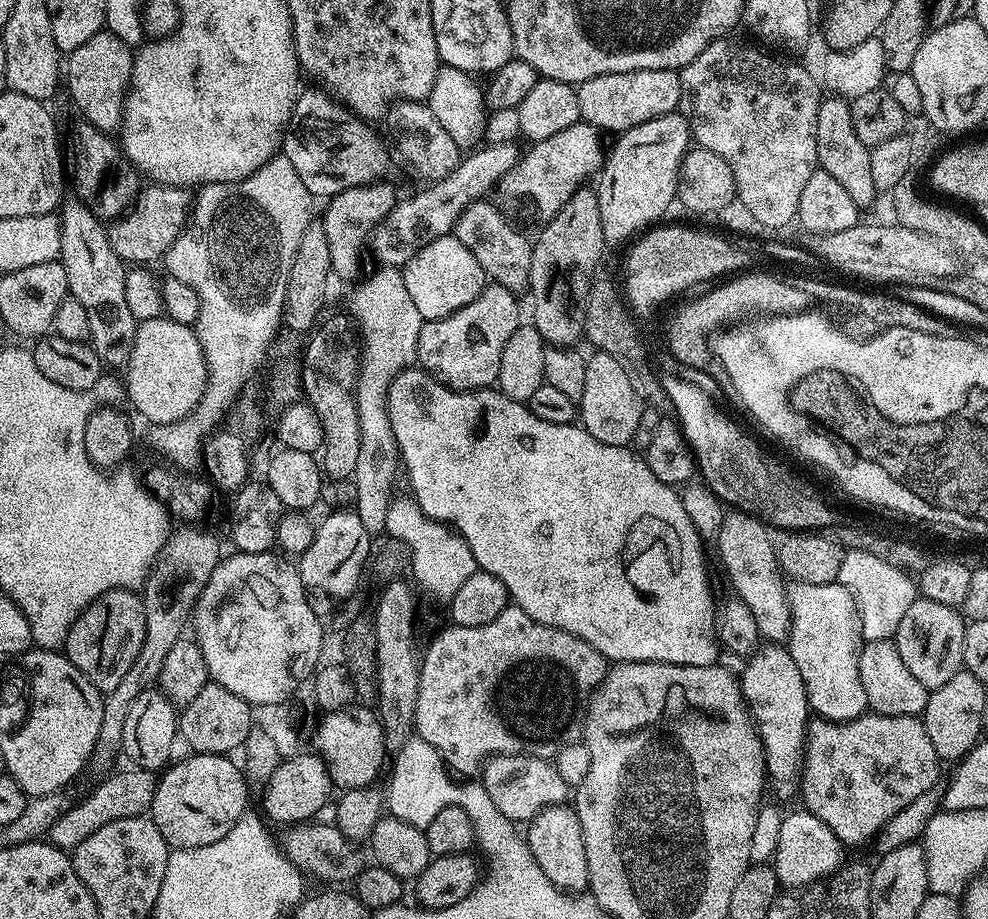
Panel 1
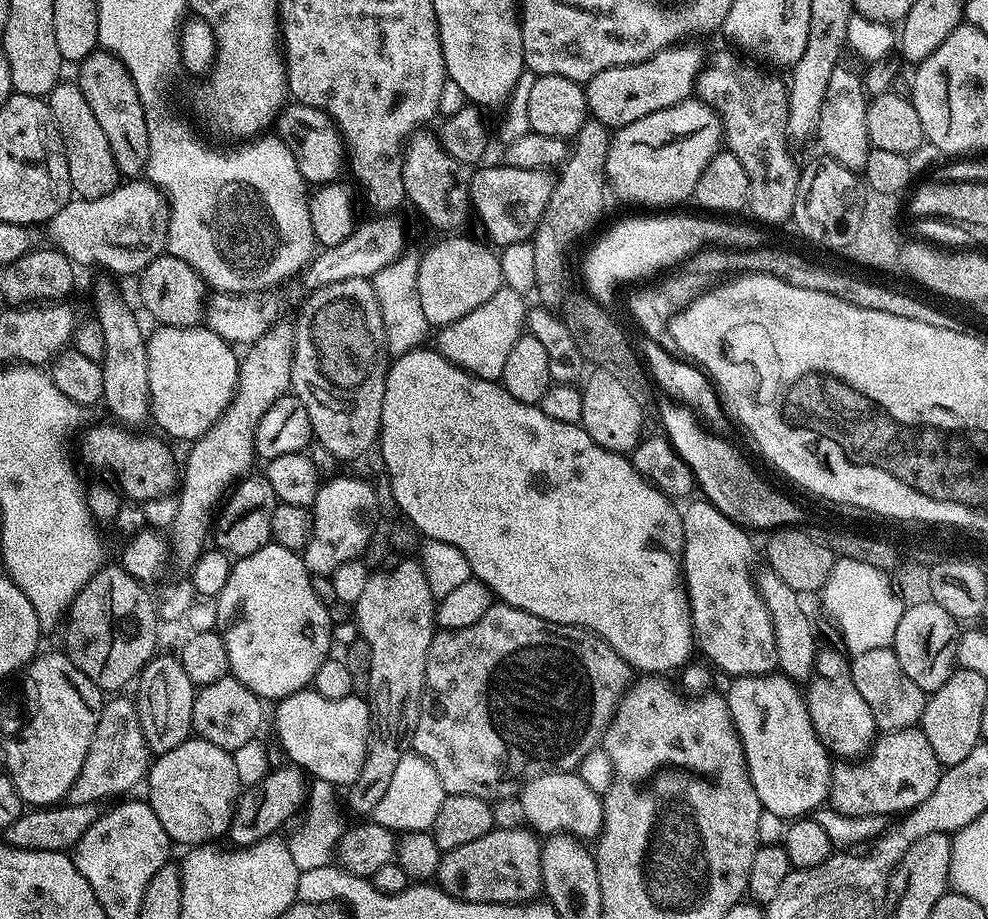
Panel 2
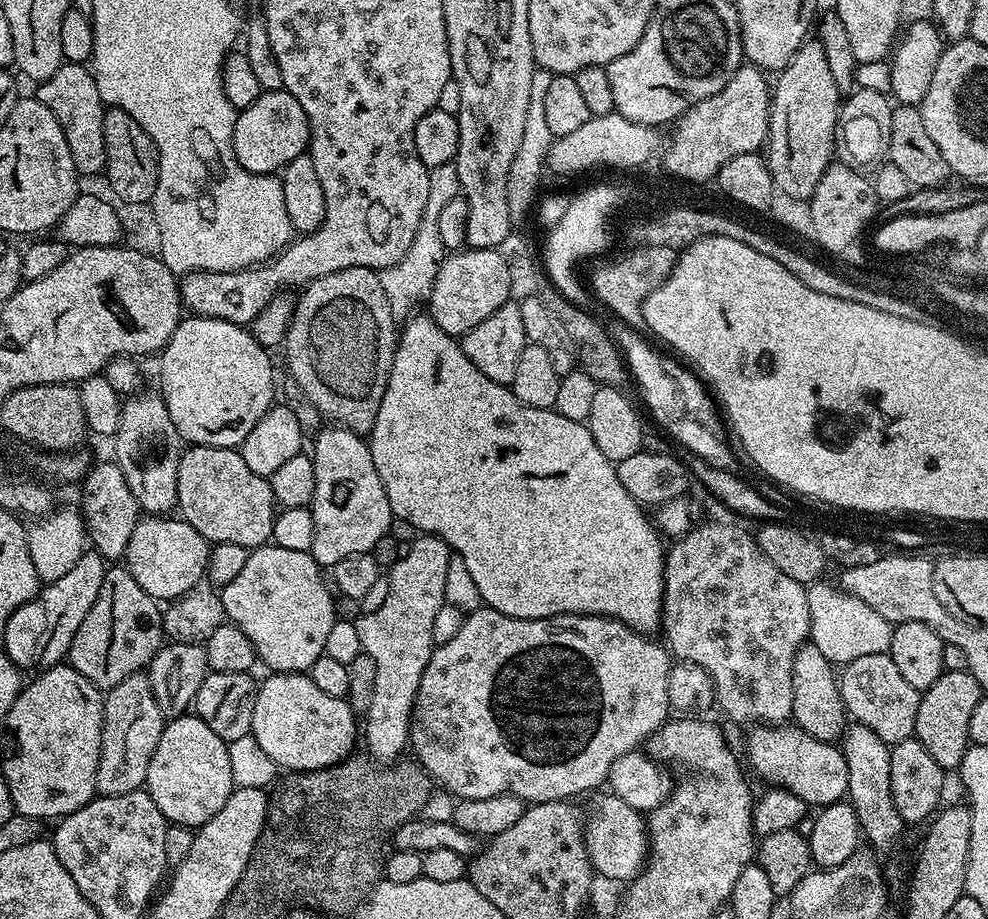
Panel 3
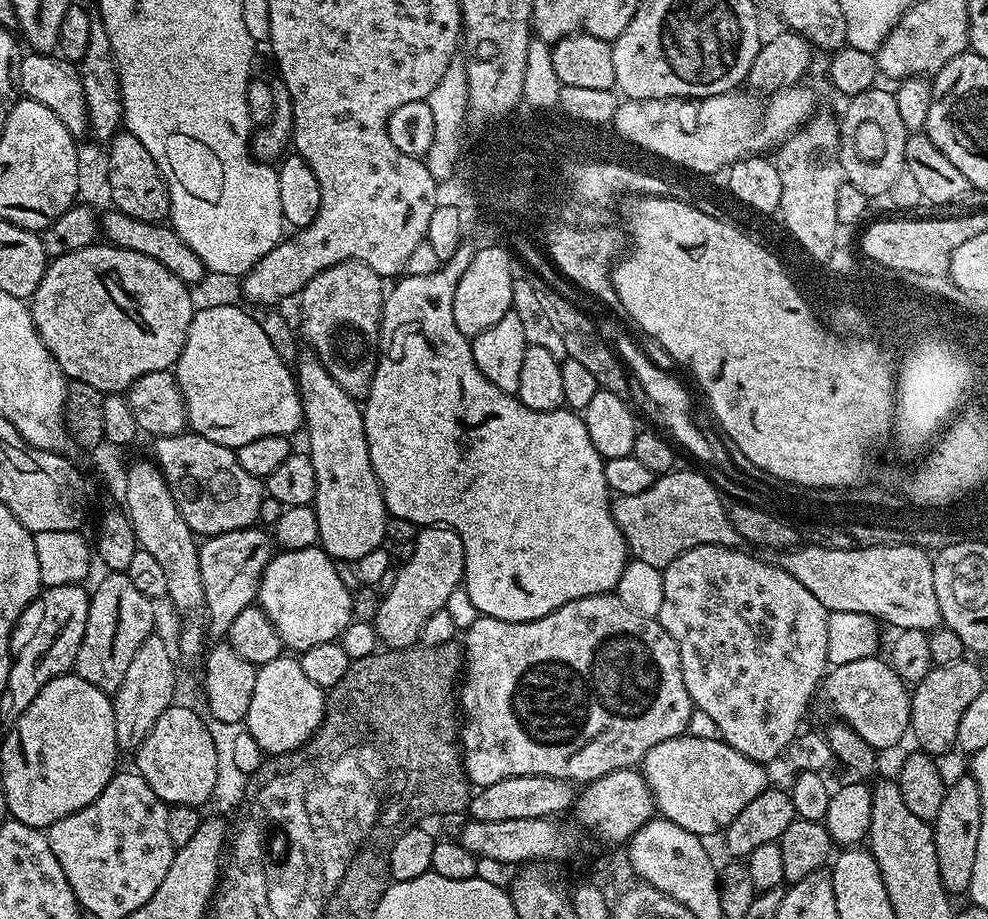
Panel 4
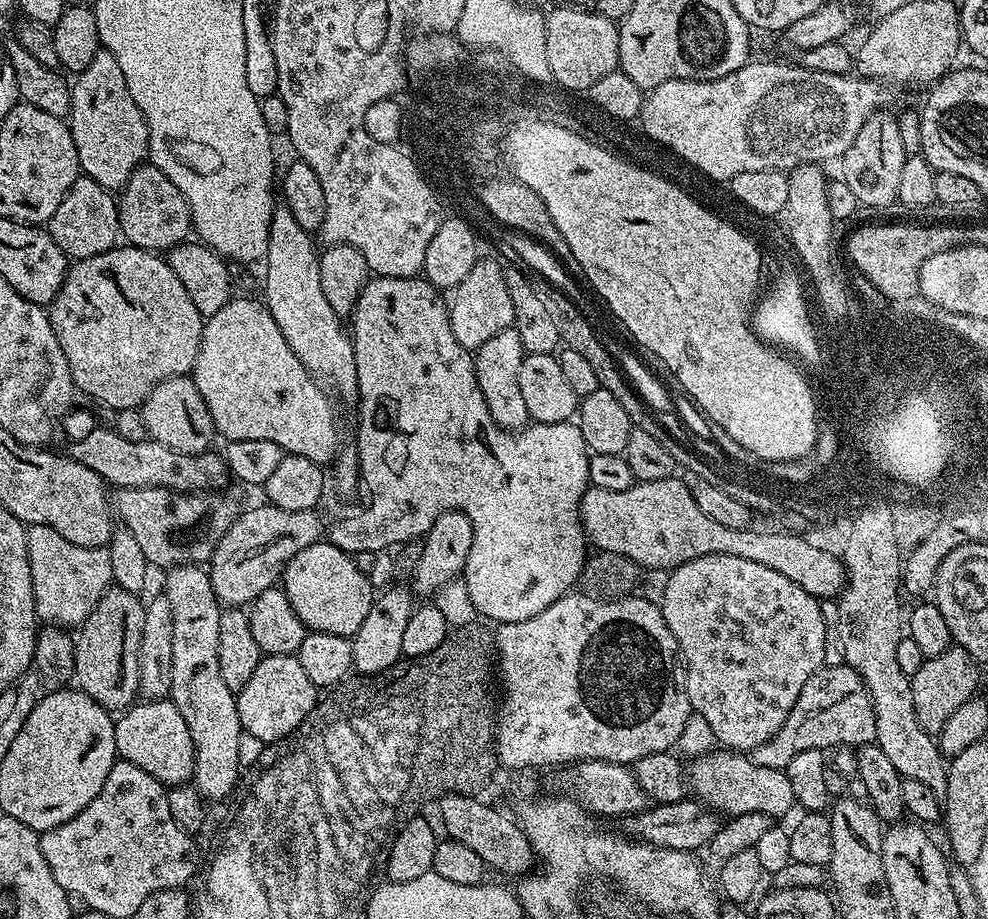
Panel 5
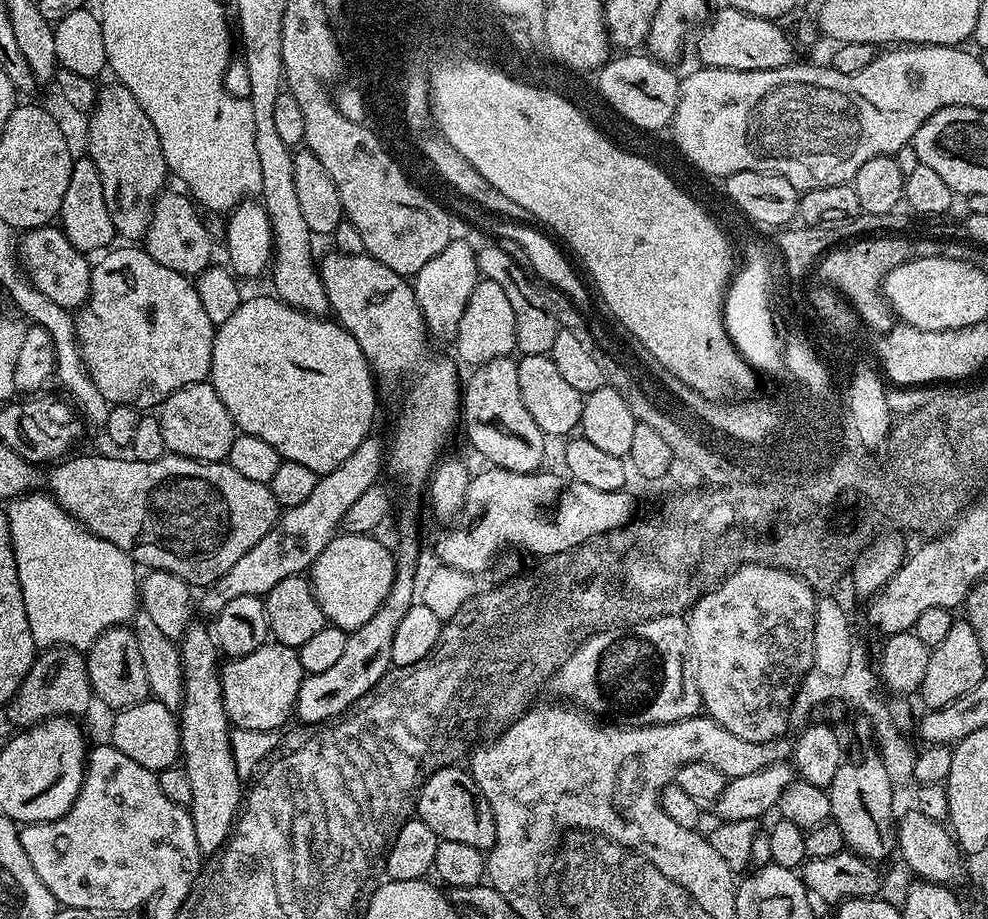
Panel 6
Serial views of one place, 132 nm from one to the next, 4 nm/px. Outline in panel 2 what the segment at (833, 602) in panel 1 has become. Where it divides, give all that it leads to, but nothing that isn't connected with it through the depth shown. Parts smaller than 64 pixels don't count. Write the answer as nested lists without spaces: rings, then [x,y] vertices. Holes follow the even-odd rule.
[[[844,654],[841,656],[817,655],[816,672],[818,675],[811,681],[806,699],[808,713],[818,738],[833,757],[863,757],[877,739],[878,729],[874,722],[874,714],[870,714],[870,706],[866,706],[862,694],[858,694],[858,686],[854,686],[849,657]]]

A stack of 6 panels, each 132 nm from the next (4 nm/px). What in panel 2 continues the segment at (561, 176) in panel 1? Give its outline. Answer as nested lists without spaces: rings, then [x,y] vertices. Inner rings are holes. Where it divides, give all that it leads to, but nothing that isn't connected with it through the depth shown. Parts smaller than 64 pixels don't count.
[[[500,162],[497,168],[484,167],[477,167],[473,171],[477,172],[470,176],[466,187],[471,211],[475,219],[477,216],[481,226],[488,231],[487,239],[493,245],[498,244],[496,246],[529,241],[535,235],[536,227],[540,224],[548,205],[554,183],[553,177],[547,171],[509,168],[504,162]]]

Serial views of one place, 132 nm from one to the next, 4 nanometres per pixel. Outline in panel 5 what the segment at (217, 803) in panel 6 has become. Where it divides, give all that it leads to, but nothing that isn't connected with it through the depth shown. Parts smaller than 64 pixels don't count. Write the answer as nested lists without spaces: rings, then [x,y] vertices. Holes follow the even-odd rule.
[[[180,564],[167,569],[162,594],[170,602],[170,611],[174,618],[174,671],[170,678],[170,699],[178,706],[178,714],[186,718],[186,727],[190,730],[190,742],[194,742],[194,770],[192,780],[205,801],[220,800],[232,792],[236,779],[242,775],[238,762],[238,742],[241,727],[236,705],[236,693],[226,686],[222,670],[218,667],[218,618],[222,605],[214,594],[214,586],[207,571],[195,564]]]

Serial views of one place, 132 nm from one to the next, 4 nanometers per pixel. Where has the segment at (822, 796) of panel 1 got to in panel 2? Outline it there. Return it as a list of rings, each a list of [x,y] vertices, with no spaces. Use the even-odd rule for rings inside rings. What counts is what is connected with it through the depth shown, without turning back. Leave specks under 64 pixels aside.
[[[919,726],[886,732],[873,743],[863,762],[840,762],[833,767],[830,804],[847,816],[878,814],[892,818],[926,802],[938,786],[941,771],[942,765]]]

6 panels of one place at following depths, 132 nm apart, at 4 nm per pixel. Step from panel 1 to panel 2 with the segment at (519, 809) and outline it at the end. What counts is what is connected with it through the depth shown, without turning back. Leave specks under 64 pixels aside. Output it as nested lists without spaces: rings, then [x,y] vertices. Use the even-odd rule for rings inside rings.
[[[576,772],[542,774],[524,788],[524,816],[540,834],[567,834],[581,842],[595,841],[604,831],[604,802],[601,793],[590,790]]]

